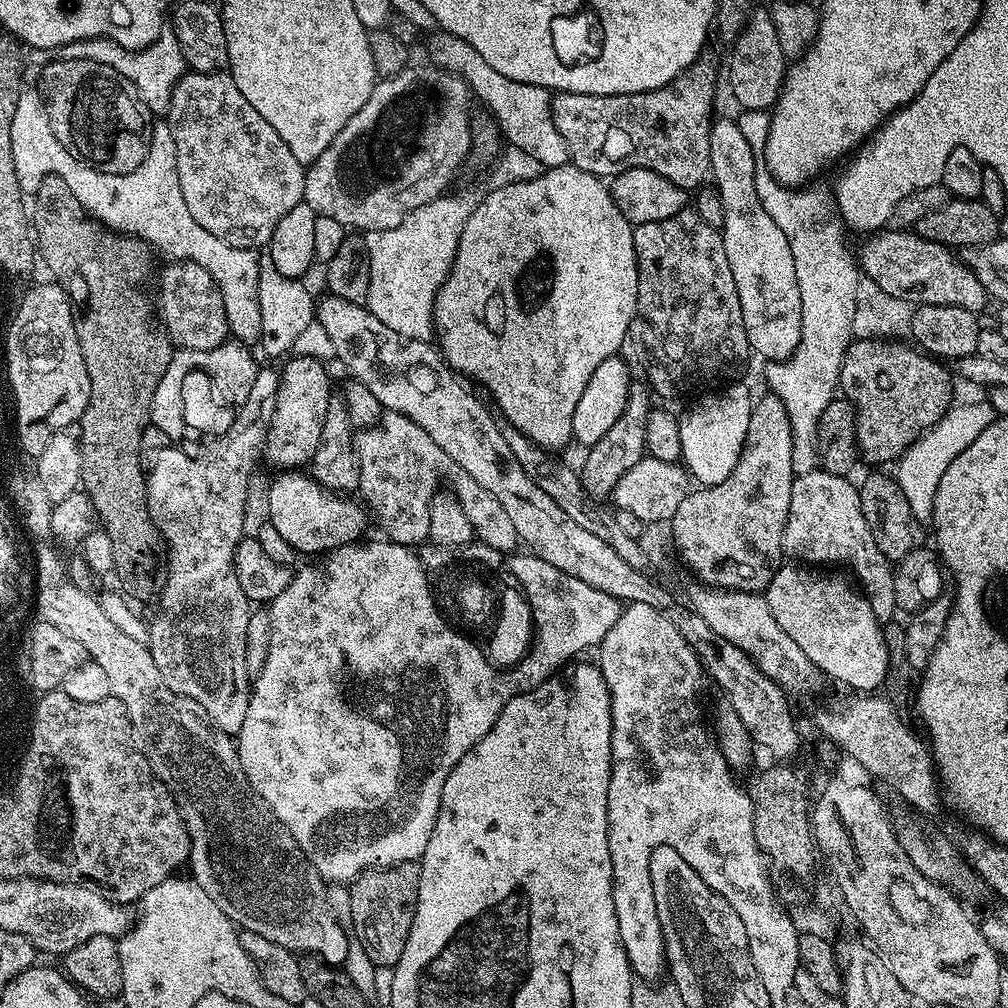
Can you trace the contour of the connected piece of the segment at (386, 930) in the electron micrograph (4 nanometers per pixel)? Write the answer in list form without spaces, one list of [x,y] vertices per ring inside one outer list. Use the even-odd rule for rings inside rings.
[[[419,863],[391,864],[388,868],[370,868],[367,872],[351,881],[348,892],[348,916],[352,919],[351,931],[356,931],[355,939],[364,945],[364,953],[376,967],[390,967],[402,958],[402,950],[406,950],[406,938],[410,934],[410,926],[414,922],[416,903],[418,902],[418,886],[420,885]]]

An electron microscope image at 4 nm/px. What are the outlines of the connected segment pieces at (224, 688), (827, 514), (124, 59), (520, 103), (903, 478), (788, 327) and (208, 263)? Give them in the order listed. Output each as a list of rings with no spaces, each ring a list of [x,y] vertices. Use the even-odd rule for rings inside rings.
[[[261,367],[254,378],[254,390],[246,398],[246,402],[241,404],[236,410],[236,416],[225,427],[222,435],[219,437],[220,445],[213,450],[209,456],[191,456],[188,452],[183,452],[180,446],[169,446],[158,449],[151,453],[152,465],[149,463],[146,468],[146,483],[148,485],[148,513],[154,522],[154,526],[160,531],[163,543],[166,545],[166,575],[164,586],[159,593],[160,613],[156,616],[153,624],[147,625],[148,639],[146,645],[150,654],[154,658],[154,663],[158,666],[159,673],[179,696],[194,698],[198,706],[202,706],[205,716],[216,725],[222,732],[229,734],[238,734],[242,730],[242,722],[246,722],[246,710],[248,709],[248,698],[250,695],[250,677],[246,670],[246,626],[250,615],[250,601],[248,596],[242,590],[242,582],[238,582],[236,573],[236,545],[245,539],[244,532],[244,507],[247,506],[248,500],[244,496],[220,496],[223,492],[228,492],[237,484],[238,487],[244,488],[248,484],[248,479],[252,476],[252,471],[256,468],[256,463],[261,463],[262,453],[264,450],[264,439],[268,437],[268,428],[272,425],[272,415],[276,405],[276,395],[280,385],[280,373],[274,367]]]
[[[823,470],[807,472],[793,479],[784,550],[789,557],[797,556],[792,558],[808,566],[849,564],[860,579],[859,587],[872,601],[874,614],[887,622],[898,612],[894,598],[894,564],[878,550],[872,527],[866,522],[860,505],[860,489],[850,481],[848,476],[835,476]]]
[[[164,34],[159,40],[154,41],[149,48],[141,52],[128,52],[122,46],[115,44],[113,40],[79,40],[73,44],[65,44],[62,49],[65,60],[89,60],[90,62],[102,62],[118,74],[130,78],[146,106],[153,114],[167,113],[170,106],[170,98],[176,83],[184,77],[186,65],[184,55],[180,49],[180,43],[175,35]]]
[[[437,30],[431,33],[427,40],[428,56],[432,59],[429,61],[437,68],[447,68],[448,71],[464,78],[465,84],[475,97],[477,94],[496,115],[494,123],[511,147],[526,150],[526,154],[538,158],[538,162],[542,162],[546,170],[569,163],[566,138],[562,138],[562,134],[558,134],[558,126],[554,126],[552,96],[549,89],[526,82],[514,82],[506,78],[506,74],[498,74],[498,70],[490,67],[486,58],[482,58],[482,54],[474,50],[474,46],[470,46],[454,34]]]
[[[987,399],[976,400],[973,404],[953,403],[948,413],[933,428],[923,432],[899,457],[894,479],[898,486],[902,486],[902,494],[906,494],[910,510],[914,510],[921,522],[931,521],[938,482],[942,482],[942,474],[946,474],[950,462],[954,462],[954,458],[958,458],[958,454],[962,454],[962,450],[966,450],[970,442],[974,442],[974,438],[978,438],[978,434],[982,434],[982,430],[997,418],[994,406]]]
[[[735,119],[712,120],[710,134],[710,180],[720,195],[726,218],[722,235],[726,246],[726,262],[730,262],[730,274],[734,274],[734,286],[738,290],[738,302],[742,310],[742,322],[748,335],[748,347],[753,353],[765,356],[765,361],[789,360],[802,338],[802,294],[798,294],[798,274],[794,274],[794,254],[790,254],[790,242],[770,214],[766,214],[762,202],[758,202],[758,190],[754,190],[754,150],[742,135]]]
[[[25,87],[20,93],[18,104],[14,106],[14,122],[10,122],[10,142],[21,188],[34,190],[38,186],[42,186],[42,182],[48,176],[62,178],[62,182],[66,182],[66,186],[70,186],[70,194],[74,194],[74,198],[78,198],[78,202],[82,202],[84,209],[95,220],[99,220],[104,227],[146,241],[149,248],[155,250],[159,255],[161,252],[162,255],[168,256],[164,258],[169,261],[189,260],[202,266],[220,287],[231,335],[242,344],[259,345],[262,338],[262,314],[259,313],[258,302],[260,257],[251,248],[235,248],[222,242],[222,238],[214,238],[214,234],[210,234],[210,230],[202,230],[202,226],[198,226],[198,222],[194,222],[194,217],[190,215],[190,210],[186,206],[186,198],[182,198],[182,186],[178,182],[176,147],[167,119],[160,118],[153,123],[152,141],[148,147],[146,158],[142,158],[140,165],[134,170],[130,170],[130,174],[102,174],[91,168],[89,164],[84,164],[78,158],[74,158],[74,154],[70,154],[66,150],[66,146],[62,146],[62,142],[58,142],[58,138],[54,138],[54,130],[50,130],[50,122],[44,112],[39,91],[35,87]]]

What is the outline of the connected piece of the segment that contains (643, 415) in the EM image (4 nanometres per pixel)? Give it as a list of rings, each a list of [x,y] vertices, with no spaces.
[[[640,382],[633,383],[626,410],[622,410],[622,418],[618,418],[618,422],[614,422],[614,426],[610,426],[610,430],[606,430],[606,434],[602,434],[602,438],[598,438],[598,442],[594,442],[587,449],[588,457],[585,458],[584,465],[579,465],[578,471],[580,483],[590,495],[597,498],[611,497],[614,486],[618,486],[622,474],[626,474],[626,470],[630,470],[639,460],[644,459],[646,422],[654,407],[654,401],[648,397],[649,389],[645,388]]]

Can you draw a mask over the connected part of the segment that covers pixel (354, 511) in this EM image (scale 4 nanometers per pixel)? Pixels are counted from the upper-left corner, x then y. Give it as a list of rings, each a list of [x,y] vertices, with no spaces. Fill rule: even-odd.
[[[284,470],[277,476],[280,477],[268,488],[268,516],[278,536],[291,549],[327,554],[347,544],[355,544],[365,535],[370,513],[359,499],[323,488],[304,470]]]

